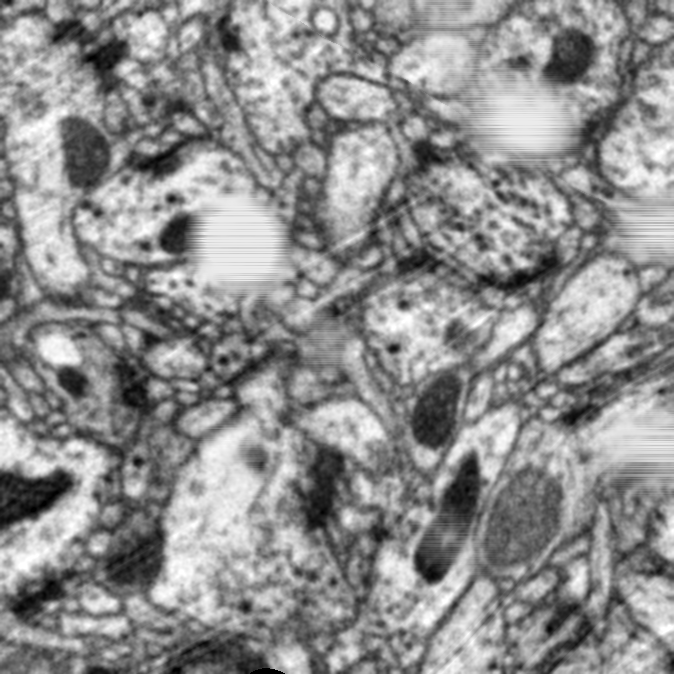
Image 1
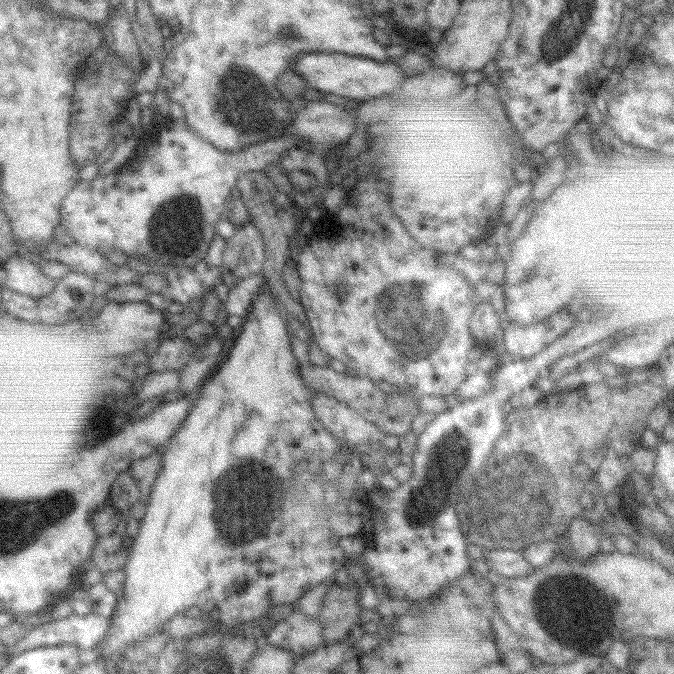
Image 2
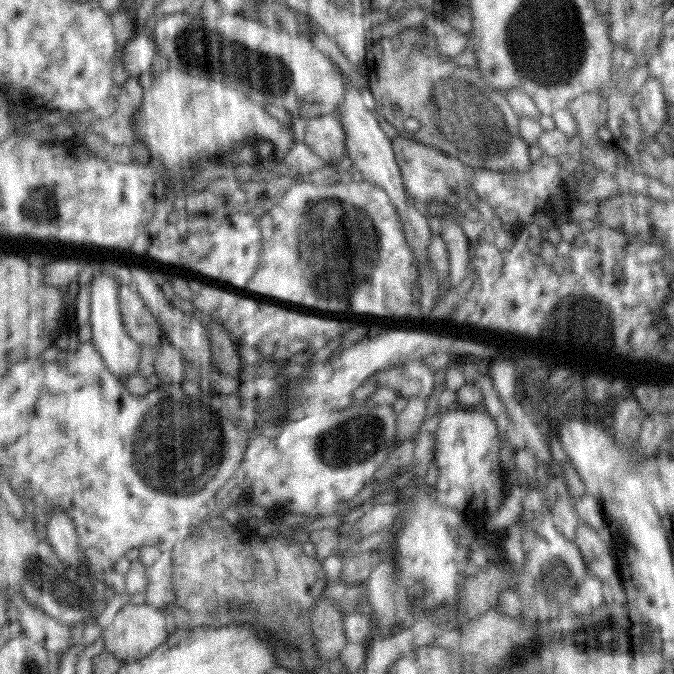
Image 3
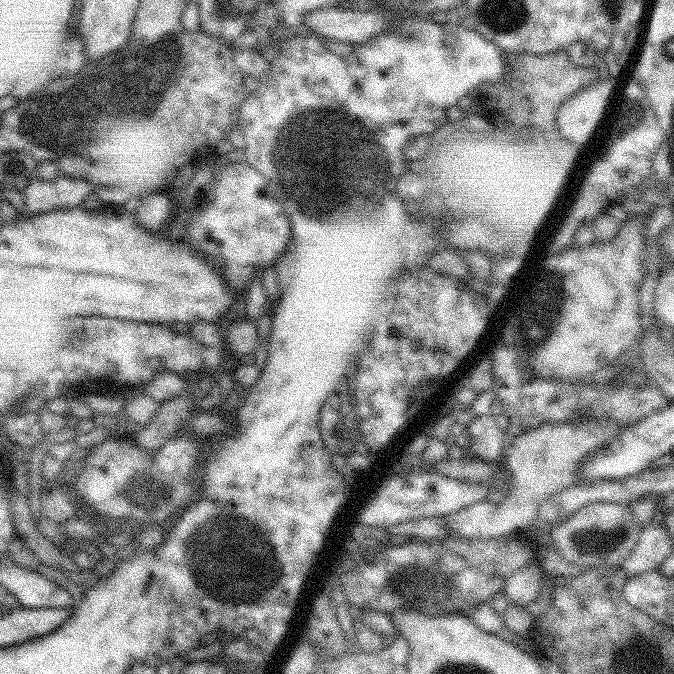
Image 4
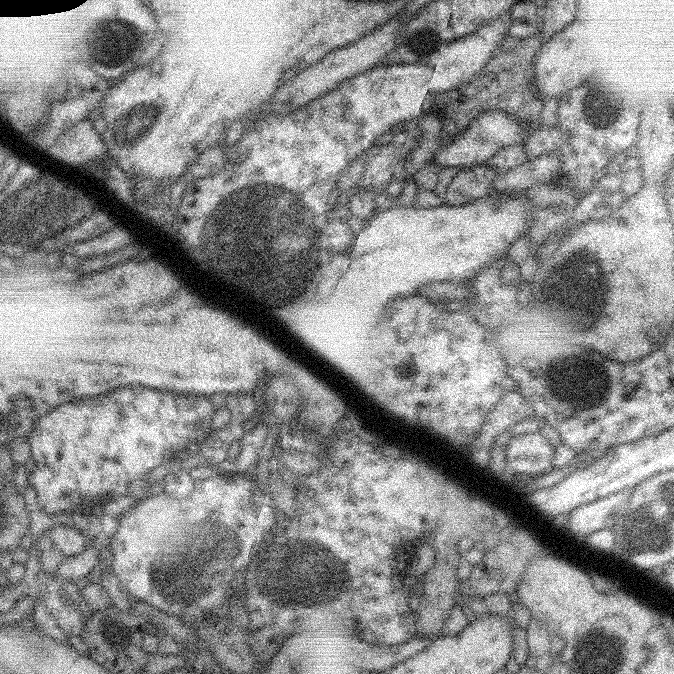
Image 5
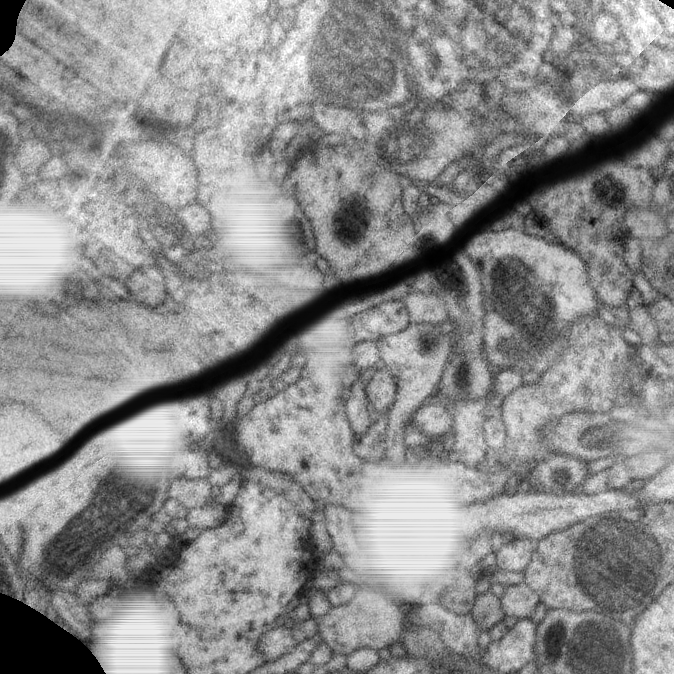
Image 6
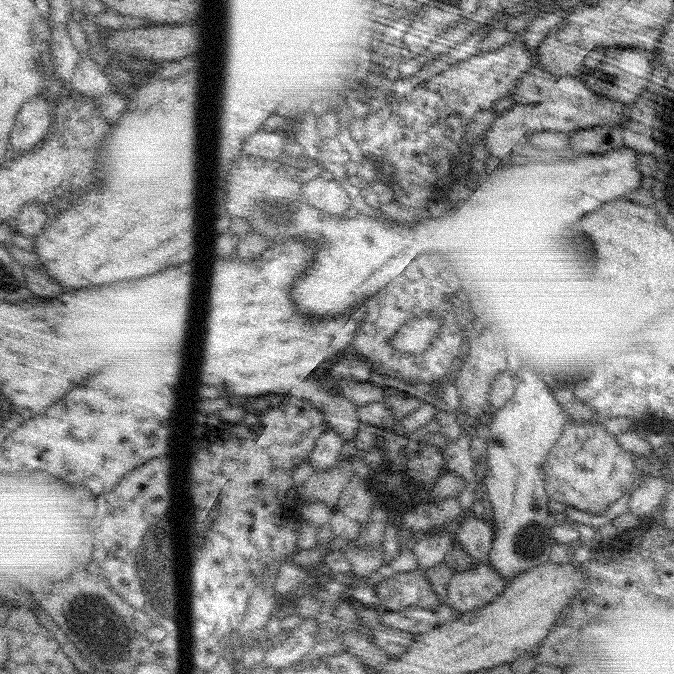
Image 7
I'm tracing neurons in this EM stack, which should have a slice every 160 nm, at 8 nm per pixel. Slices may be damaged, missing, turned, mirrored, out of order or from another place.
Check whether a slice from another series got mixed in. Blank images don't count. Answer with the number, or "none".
6

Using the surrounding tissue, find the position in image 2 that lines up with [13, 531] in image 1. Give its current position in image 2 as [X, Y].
[25, 548]

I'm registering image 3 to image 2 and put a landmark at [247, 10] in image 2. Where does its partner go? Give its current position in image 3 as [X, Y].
[94, 457]

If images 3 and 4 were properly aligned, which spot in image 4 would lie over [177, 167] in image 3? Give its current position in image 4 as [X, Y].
[548, 289]

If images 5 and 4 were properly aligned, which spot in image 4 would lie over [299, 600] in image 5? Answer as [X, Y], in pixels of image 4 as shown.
[226, 590]

